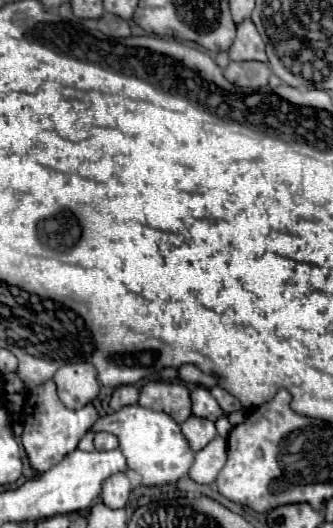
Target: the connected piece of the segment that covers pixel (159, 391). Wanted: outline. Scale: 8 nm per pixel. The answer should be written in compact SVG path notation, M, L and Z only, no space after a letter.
M147 382L139 392L139 406L165 412L183 424L191 416L189 388L181 382Z

